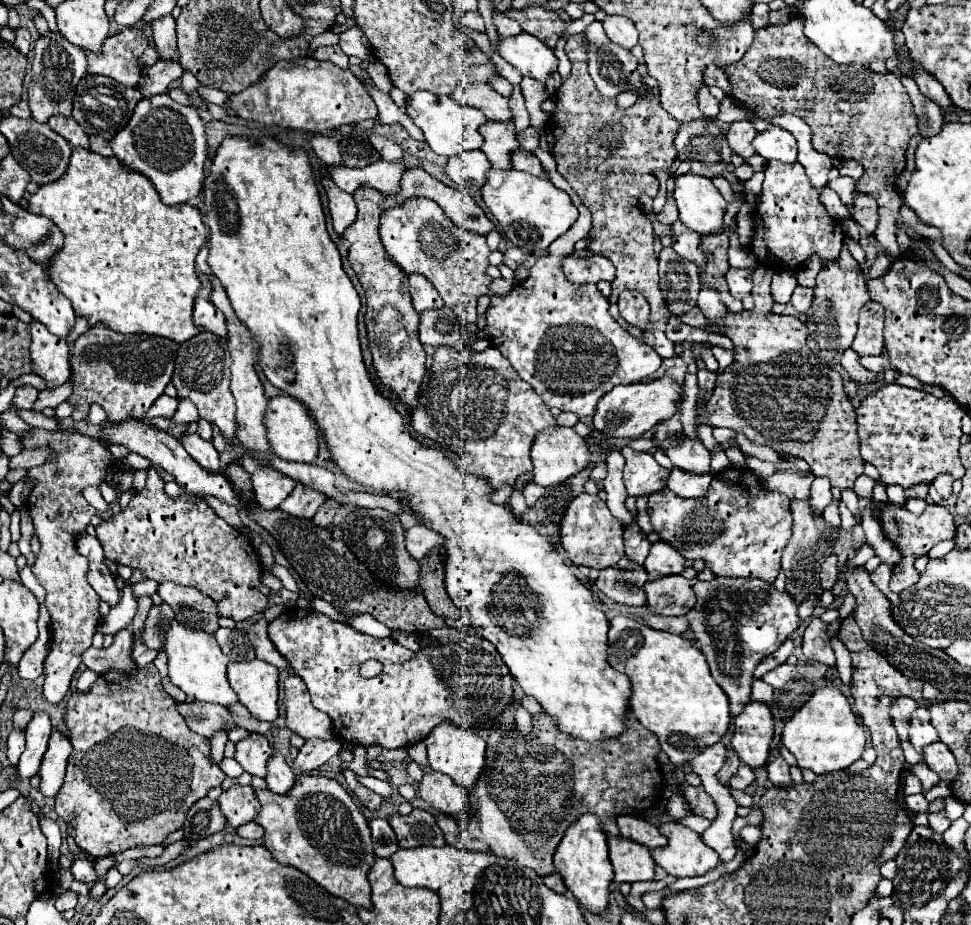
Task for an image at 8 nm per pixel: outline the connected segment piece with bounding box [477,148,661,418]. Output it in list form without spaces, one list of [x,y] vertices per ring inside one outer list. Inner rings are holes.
[[[537,148],[533,154],[541,160],[543,168],[549,172],[551,184],[565,190],[571,196],[571,202],[579,210],[579,218],[567,234],[559,236],[547,248],[549,254],[545,254],[537,260],[537,264],[531,268],[531,274],[525,282],[519,282],[507,296],[501,296],[501,298],[493,296],[491,298],[491,306],[487,310],[487,328],[477,330],[477,336],[479,338],[491,338],[493,346],[499,348],[501,354],[513,364],[519,378],[525,380],[527,384],[531,384],[533,390],[543,398],[543,402],[549,408],[555,406],[561,412],[573,412],[579,418],[583,418],[583,416],[591,416],[595,412],[597,400],[605,392],[609,392],[613,386],[617,386],[617,384],[635,384],[635,382],[645,382],[645,380],[653,378],[653,374],[661,366],[661,356],[651,346],[647,346],[645,342],[639,342],[633,336],[629,336],[611,318],[611,314],[607,310],[609,302],[607,302],[607,298],[601,296],[597,286],[593,286],[593,284],[573,284],[561,272],[561,258],[565,254],[571,254],[575,242],[579,242],[581,238],[585,238],[591,232],[591,212],[583,206],[581,198],[577,198],[577,194],[569,186],[569,182],[559,174],[559,170],[555,166],[555,158],[551,156],[551,152],[545,152],[545,150]]]

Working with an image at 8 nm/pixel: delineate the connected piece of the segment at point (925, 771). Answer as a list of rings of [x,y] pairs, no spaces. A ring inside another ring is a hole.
[[[925,762],[915,764],[911,768],[911,774],[914,774],[920,779],[923,792],[930,790],[940,780],[939,776],[935,772],[932,772]]]

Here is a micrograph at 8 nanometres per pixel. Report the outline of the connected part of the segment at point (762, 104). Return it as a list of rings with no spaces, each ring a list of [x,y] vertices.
[[[795,14],[787,24],[771,24],[765,28],[757,28],[755,40],[747,48],[747,54],[743,54],[739,62],[723,66],[723,72],[731,82],[731,98],[751,108],[755,116],[759,118],[773,118],[783,114],[799,116],[811,126],[813,148],[817,152],[823,152],[831,158],[853,158],[863,164],[865,174],[859,178],[857,190],[871,194],[879,202],[879,226],[875,230],[875,238],[879,240],[879,244],[887,254],[899,256],[901,246],[895,236],[897,230],[895,224],[899,220],[901,196],[895,188],[895,180],[905,170],[905,150],[909,146],[909,140],[919,132],[917,118],[913,114],[913,104],[899,76],[891,72],[875,74],[867,66],[859,64],[839,66],[837,62],[831,62],[831,58],[827,58],[817,46],[811,46],[811,42],[807,42],[807,36],[803,34],[801,14]]]

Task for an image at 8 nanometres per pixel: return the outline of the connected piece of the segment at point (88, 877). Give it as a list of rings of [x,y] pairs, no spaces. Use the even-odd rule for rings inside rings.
[[[75,860],[75,864],[71,866],[71,872],[76,880],[85,882],[89,886],[93,886],[93,882],[96,879],[96,872],[93,864],[87,862],[87,860]],[[79,868],[79,870],[75,870]]]

